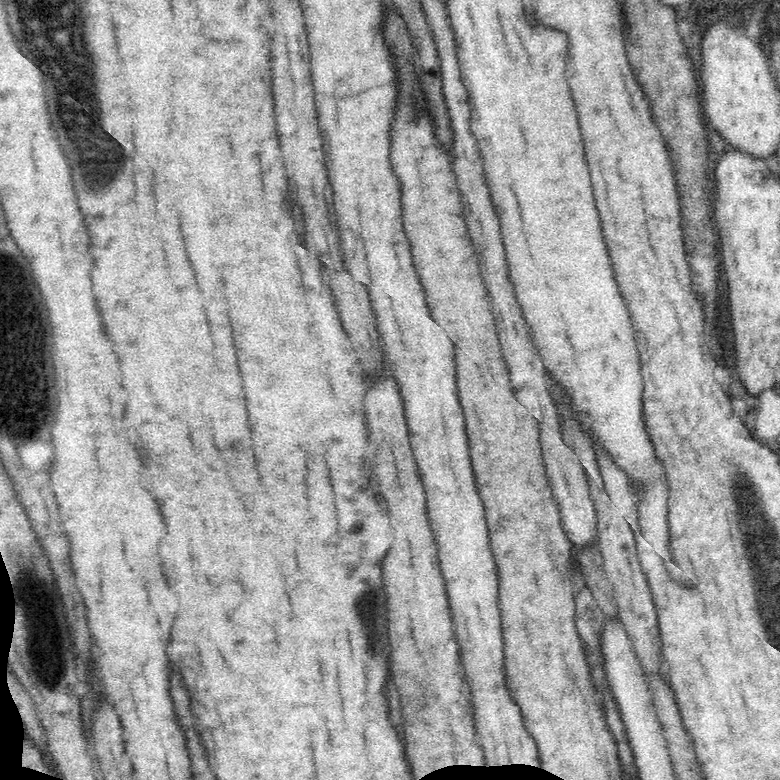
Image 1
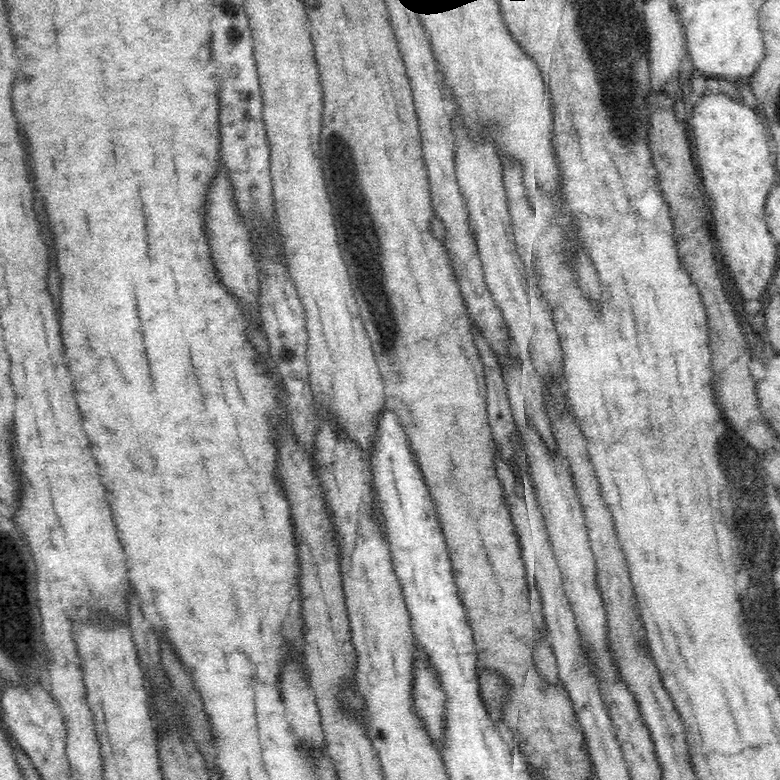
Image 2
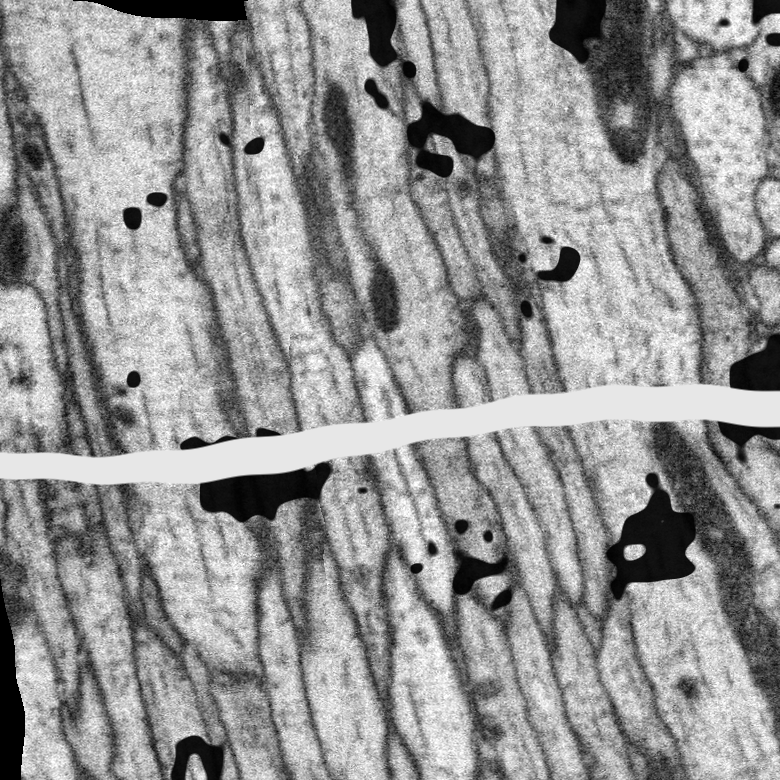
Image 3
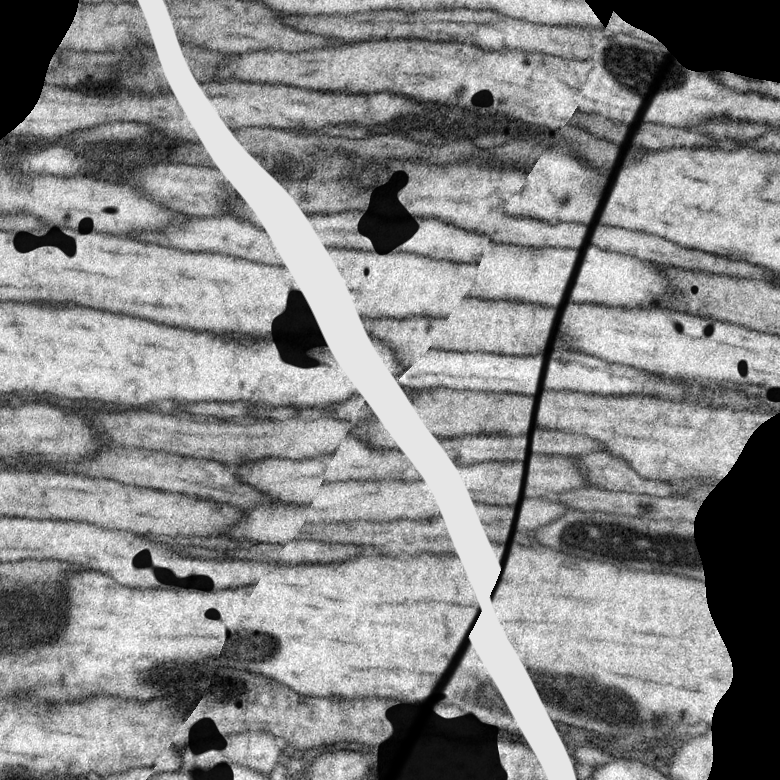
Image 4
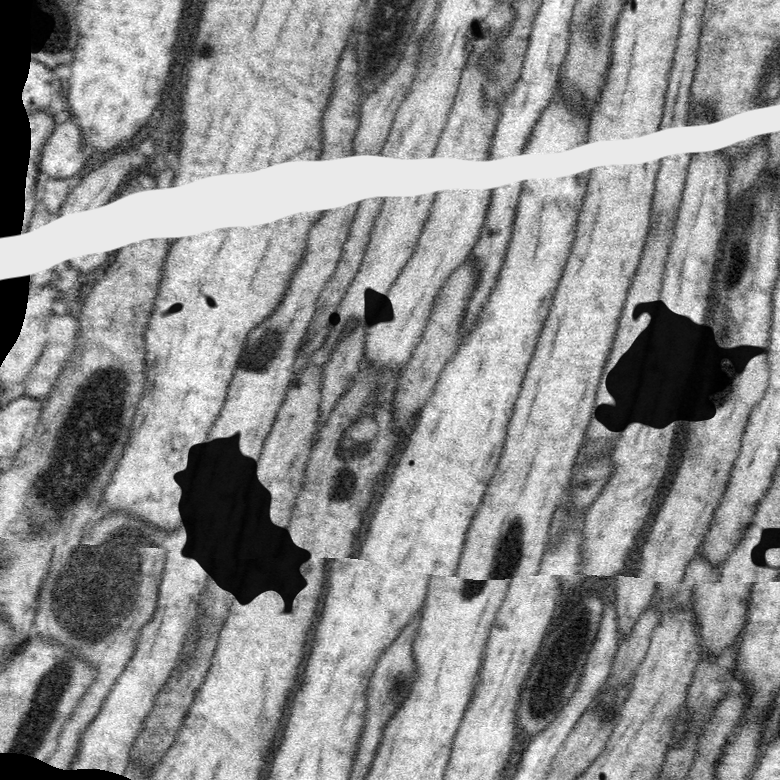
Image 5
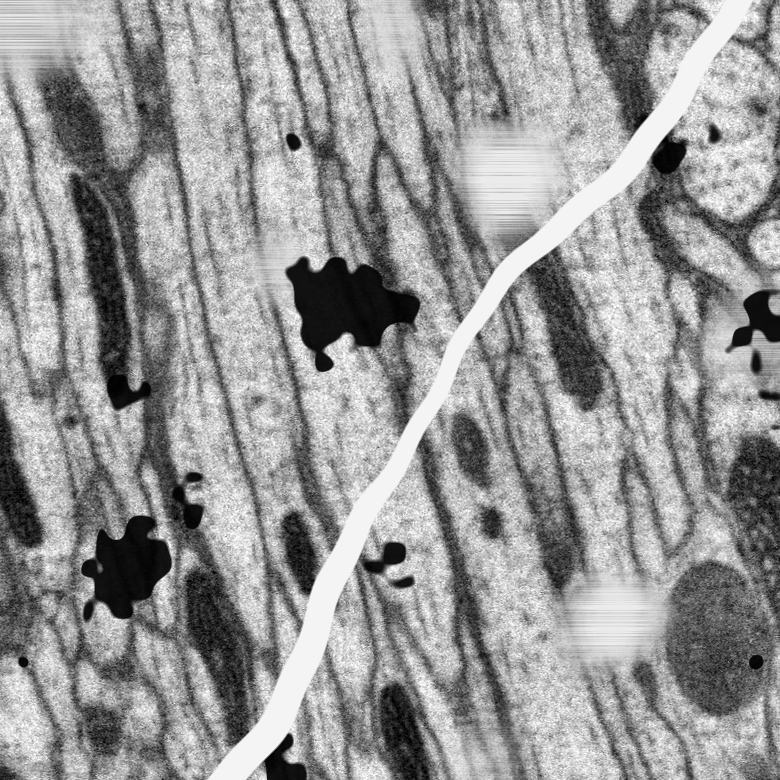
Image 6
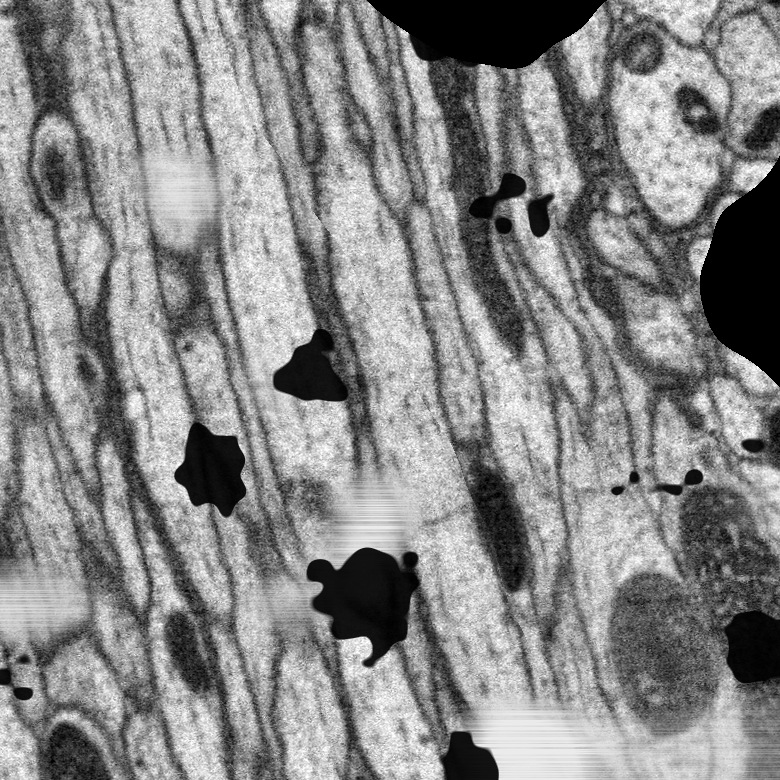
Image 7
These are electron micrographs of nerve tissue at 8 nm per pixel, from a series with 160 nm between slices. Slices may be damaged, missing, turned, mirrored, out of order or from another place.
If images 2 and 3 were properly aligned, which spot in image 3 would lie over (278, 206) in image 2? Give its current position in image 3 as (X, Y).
(277, 167)

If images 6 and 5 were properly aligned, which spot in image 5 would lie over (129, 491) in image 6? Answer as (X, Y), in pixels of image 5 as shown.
(690, 492)

